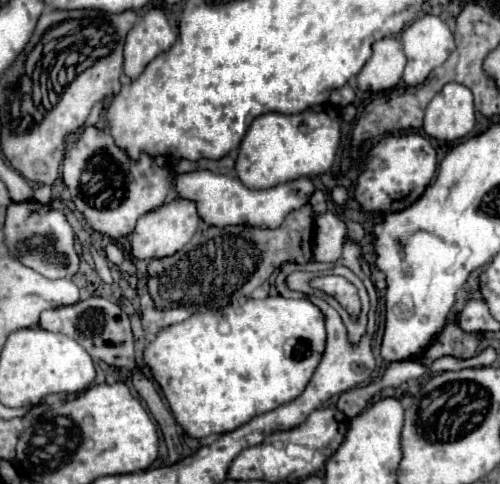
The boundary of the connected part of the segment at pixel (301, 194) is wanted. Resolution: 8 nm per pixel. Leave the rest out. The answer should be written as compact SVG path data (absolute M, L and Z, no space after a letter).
M196 170L196 172L180 174L174 182L174 190L178 200L192 200L198 208L198 216L210 226L252 224L262 228L276 228L284 222L284 218L292 210L304 206L310 200L314 186L308 178L300 178L288 184L278 184L276 188L268 188L268 190L250 190L244 188L244 184L240 184L240 180L232 176L214 174L208 170Z

